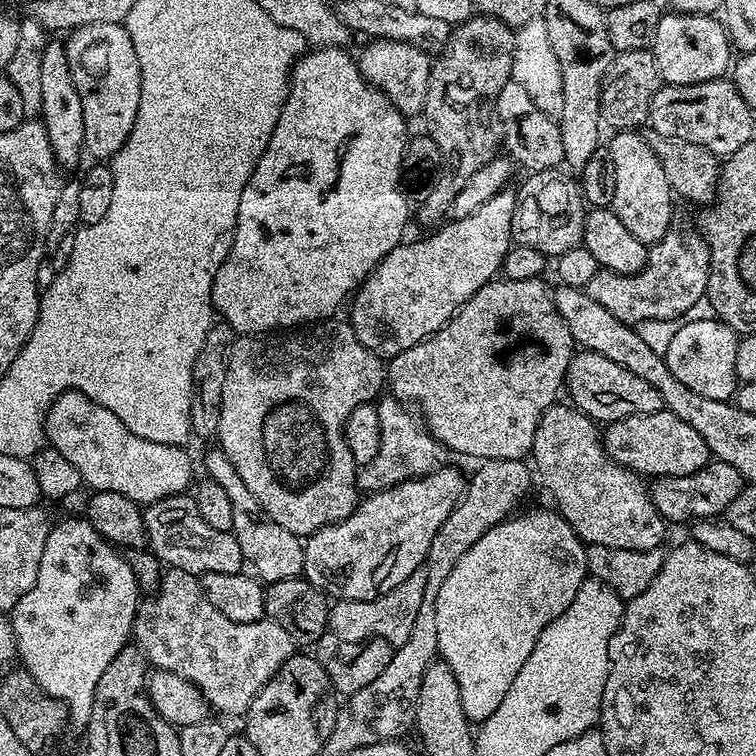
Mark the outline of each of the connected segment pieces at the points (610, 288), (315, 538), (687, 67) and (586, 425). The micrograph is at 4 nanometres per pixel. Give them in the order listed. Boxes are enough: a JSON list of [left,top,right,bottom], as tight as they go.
[[586,226,710,326],[303,466,465,601],[650,10,734,84],[530,402,666,552]]

